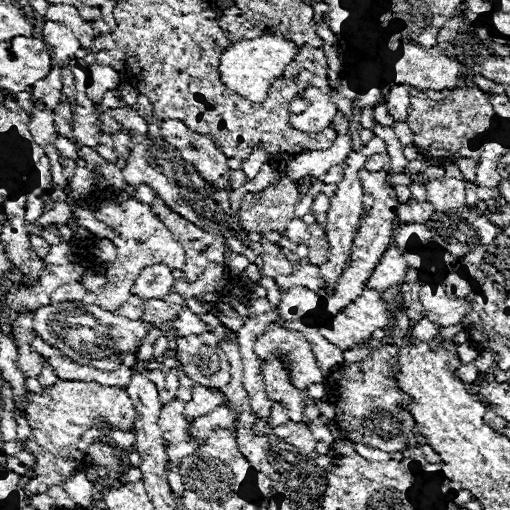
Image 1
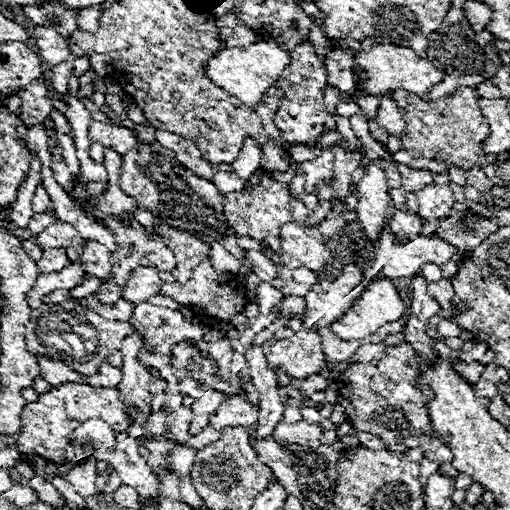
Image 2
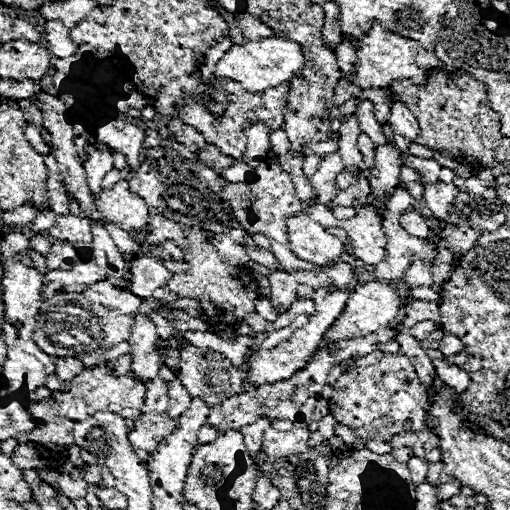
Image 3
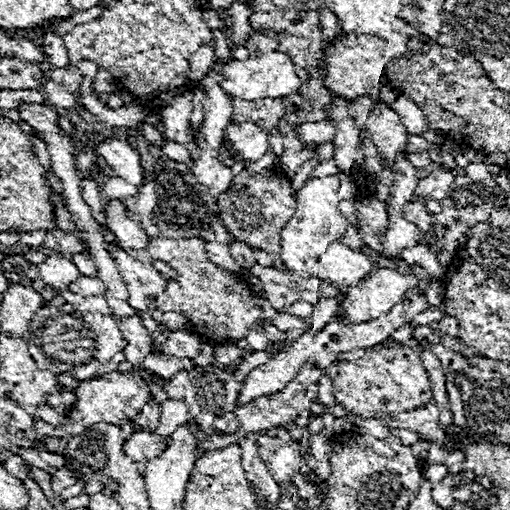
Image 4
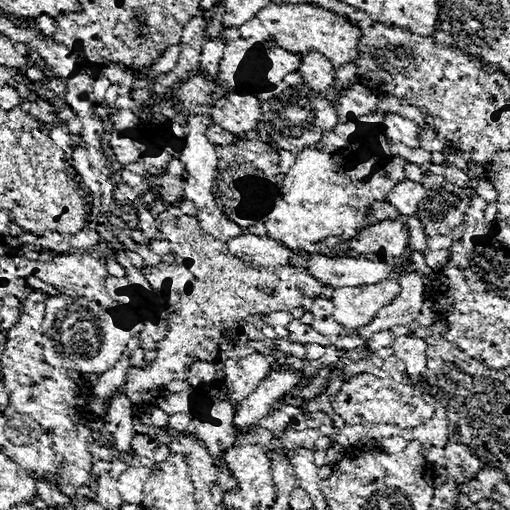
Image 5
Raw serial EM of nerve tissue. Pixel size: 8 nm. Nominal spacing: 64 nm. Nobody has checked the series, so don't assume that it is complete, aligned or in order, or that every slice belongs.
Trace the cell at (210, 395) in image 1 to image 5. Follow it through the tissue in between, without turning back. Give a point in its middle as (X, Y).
(169, 496)

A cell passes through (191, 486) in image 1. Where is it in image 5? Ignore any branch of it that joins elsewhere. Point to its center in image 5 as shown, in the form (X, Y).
(250, 467)

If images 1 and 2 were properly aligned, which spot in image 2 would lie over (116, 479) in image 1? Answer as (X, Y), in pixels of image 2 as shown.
(125, 474)

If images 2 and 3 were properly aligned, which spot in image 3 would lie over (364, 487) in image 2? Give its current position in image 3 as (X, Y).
(355, 492)

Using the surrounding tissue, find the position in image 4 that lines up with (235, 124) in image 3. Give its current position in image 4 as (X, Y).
(232, 137)

